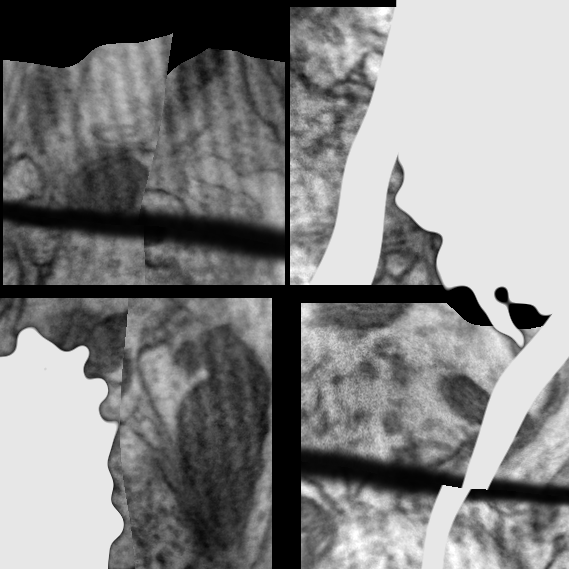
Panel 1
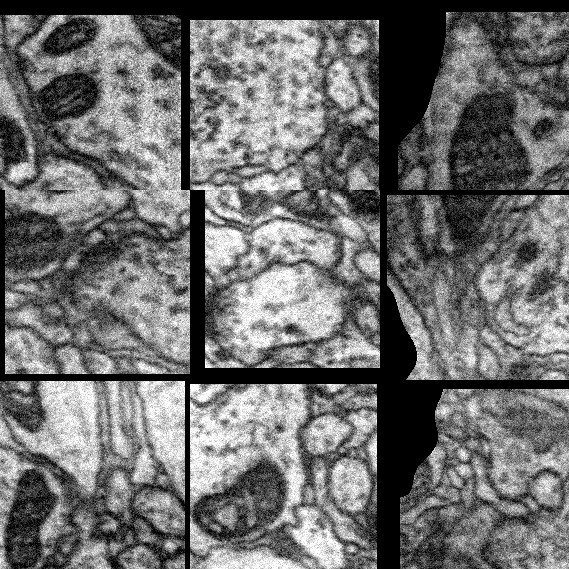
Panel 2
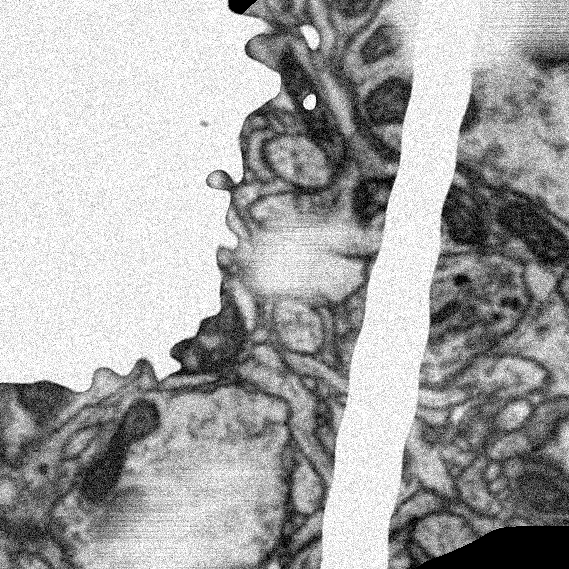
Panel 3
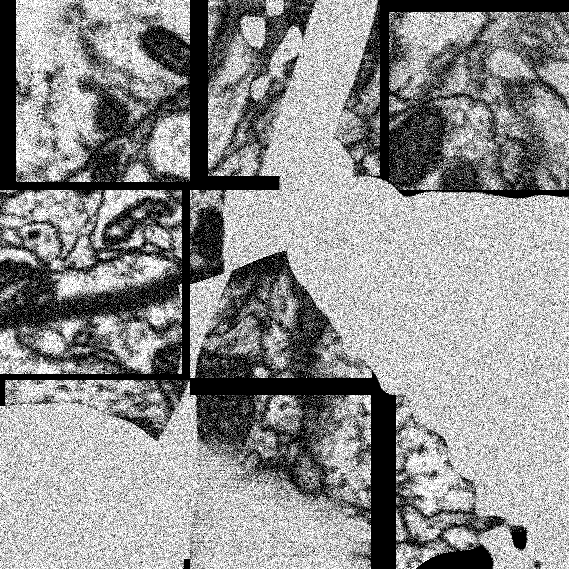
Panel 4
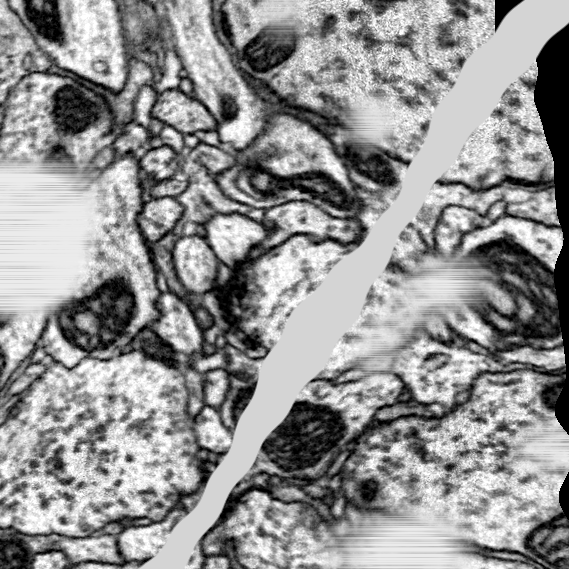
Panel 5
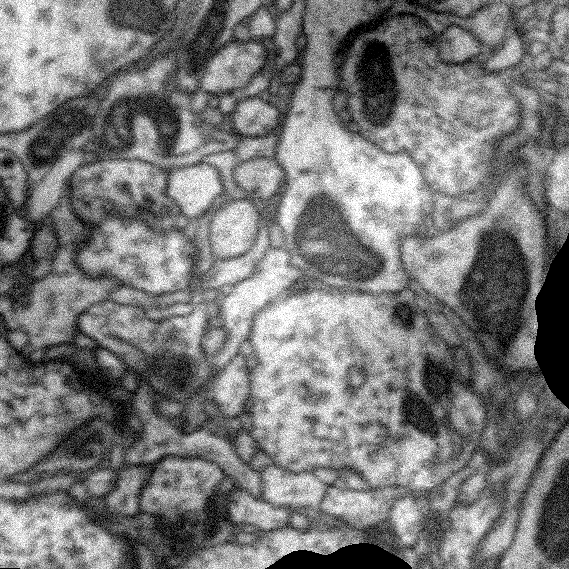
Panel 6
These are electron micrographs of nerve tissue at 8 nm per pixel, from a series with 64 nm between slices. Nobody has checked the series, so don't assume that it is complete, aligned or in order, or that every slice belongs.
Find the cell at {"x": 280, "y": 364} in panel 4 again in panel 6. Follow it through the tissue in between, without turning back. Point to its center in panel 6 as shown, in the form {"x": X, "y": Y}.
{"x": 210, "y": 344}

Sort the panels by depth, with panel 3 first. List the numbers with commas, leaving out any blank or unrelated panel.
3, 6, 2, 5, 1, 4

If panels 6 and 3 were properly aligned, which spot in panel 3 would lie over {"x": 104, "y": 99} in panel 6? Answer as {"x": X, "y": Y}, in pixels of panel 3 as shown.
{"x": 480, "y": 194}

